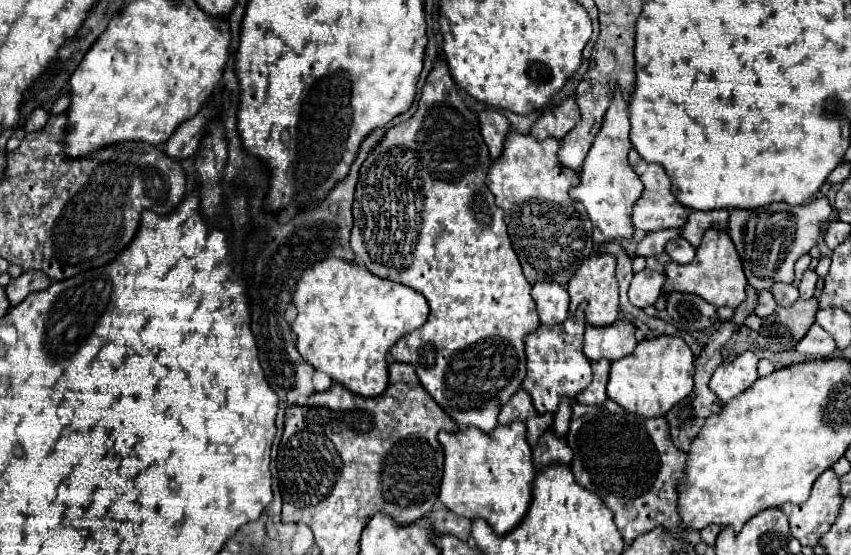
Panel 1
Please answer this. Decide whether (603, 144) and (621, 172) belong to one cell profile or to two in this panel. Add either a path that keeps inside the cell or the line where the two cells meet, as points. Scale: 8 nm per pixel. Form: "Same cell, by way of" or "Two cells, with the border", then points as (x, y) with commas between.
Same cell, by way of (618, 161)

